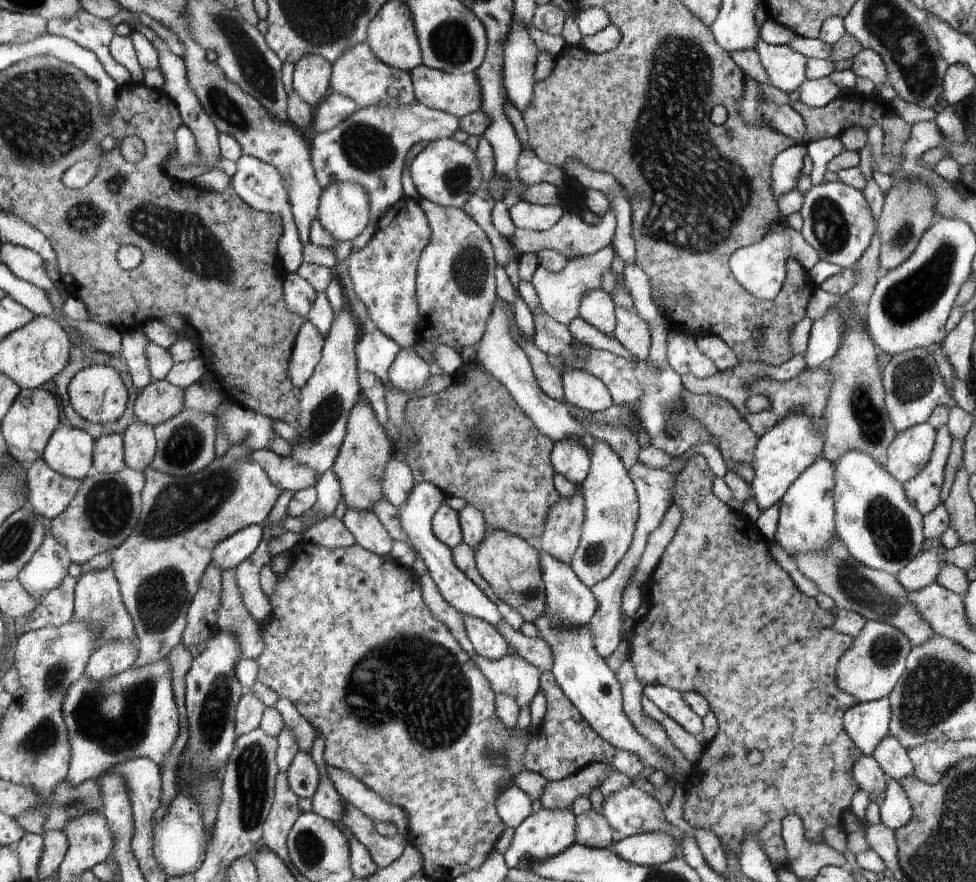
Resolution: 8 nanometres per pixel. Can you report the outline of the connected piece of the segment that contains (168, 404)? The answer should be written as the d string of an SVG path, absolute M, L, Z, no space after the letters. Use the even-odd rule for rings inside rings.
M166 379L152 380L137 396L134 414L136 420L155 427L180 414L184 406L184 389Z

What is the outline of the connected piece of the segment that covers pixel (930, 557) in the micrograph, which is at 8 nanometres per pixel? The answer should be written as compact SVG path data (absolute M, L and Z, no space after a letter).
M922 550L900 570L896 580L905 592L918 592L928 584L936 582L936 576L940 576L940 570L942 568L937 566L936 550Z

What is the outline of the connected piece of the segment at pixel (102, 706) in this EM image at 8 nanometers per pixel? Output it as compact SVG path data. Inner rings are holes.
M168 658L140 668L130 667L106 680L82 676L66 692L62 716L70 740L70 764L65 781L72 786L99 779L106 770L134 758L150 758L162 770L164 758L170 754L180 732Z

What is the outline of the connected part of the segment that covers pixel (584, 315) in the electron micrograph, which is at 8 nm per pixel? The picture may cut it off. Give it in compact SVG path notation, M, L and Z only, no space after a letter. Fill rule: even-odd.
M597 289L584 294L579 312L582 319L602 332L617 324L615 308L609 300L609 295L602 289Z

